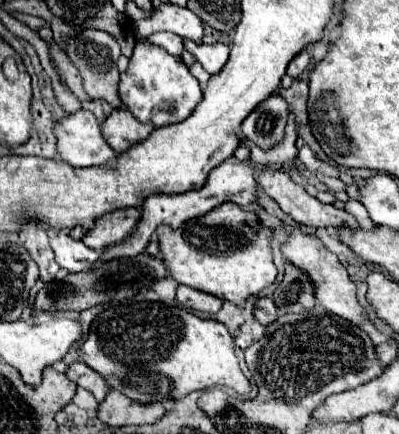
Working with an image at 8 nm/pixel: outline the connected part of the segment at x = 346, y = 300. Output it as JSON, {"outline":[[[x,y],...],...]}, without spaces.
{"outline":[[[287,226],[287,232],[289,232],[289,242],[281,248],[283,256],[311,276],[319,304],[325,310],[329,310],[329,312],[333,312],[333,314],[337,314],[337,316],[353,322],[353,324],[367,322],[369,314],[357,300],[357,286],[355,286],[355,282],[351,282],[345,266],[339,262],[339,258],[335,254],[331,254],[317,236],[303,234],[299,228],[291,228],[291,226]]]}

